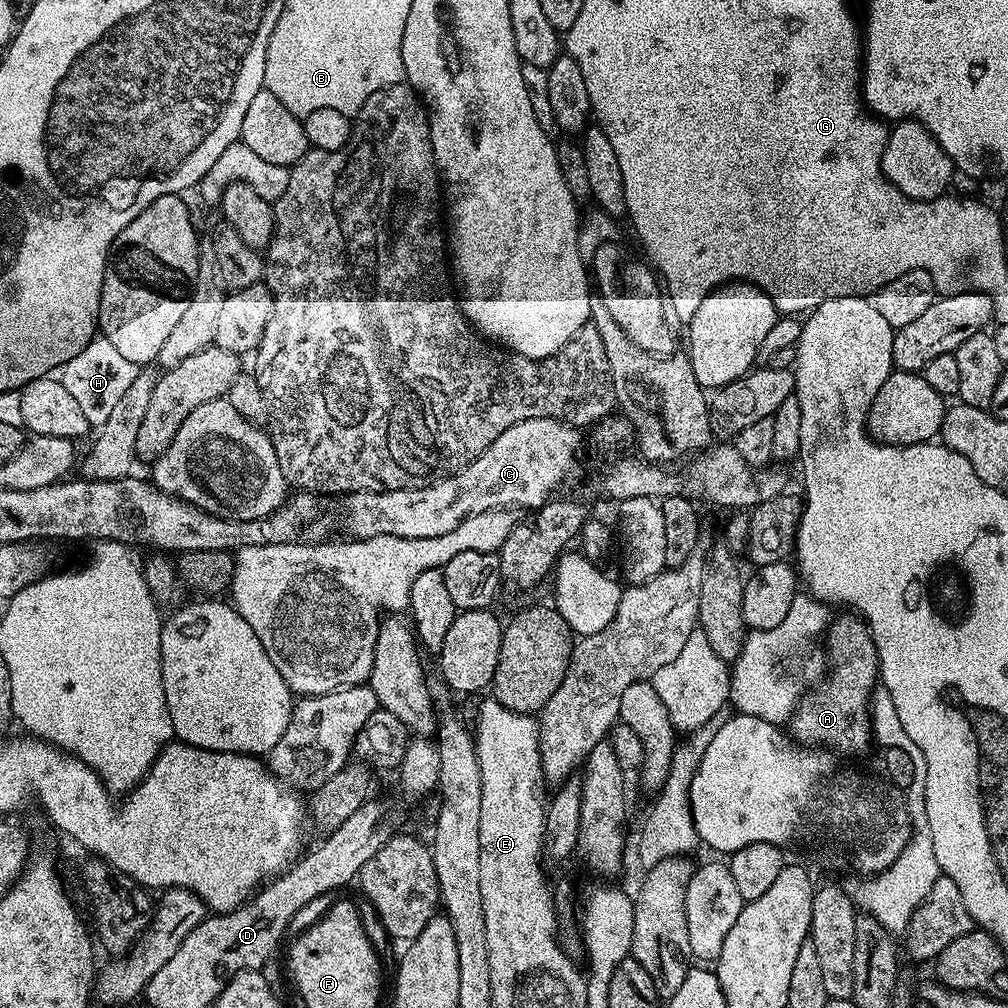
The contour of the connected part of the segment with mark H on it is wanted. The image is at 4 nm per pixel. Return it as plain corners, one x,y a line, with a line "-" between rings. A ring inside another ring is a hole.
97,334
82,351
64,365
60,372
60,379
81,407
88,424
94,428
102,428
119,399
130,390
130,385
134,383
139,371
139,365
127,361
111,345
109,339
103,334

